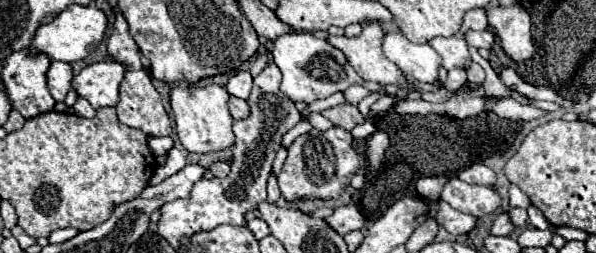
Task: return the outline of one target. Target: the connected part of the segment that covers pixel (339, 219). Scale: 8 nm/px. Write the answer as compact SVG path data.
M349 203L345 207L339 207L335 209L335 213L331 217L325 219L339 235L345 235L345 233L351 233L355 229L363 229L367 227L367 215L365 211L361 211L355 203Z

